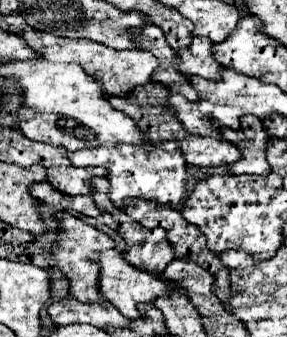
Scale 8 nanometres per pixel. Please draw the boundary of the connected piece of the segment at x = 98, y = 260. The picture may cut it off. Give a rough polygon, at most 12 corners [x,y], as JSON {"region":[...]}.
{"region":[[103,250],[99,290],[123,316],[137,318],[151,304],[171,288],[129,266],[121,252]]}

